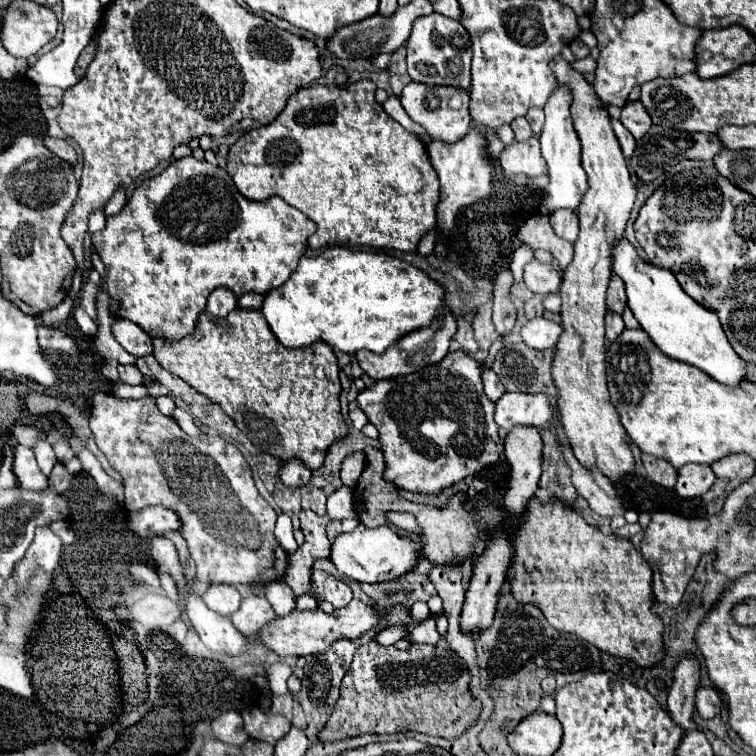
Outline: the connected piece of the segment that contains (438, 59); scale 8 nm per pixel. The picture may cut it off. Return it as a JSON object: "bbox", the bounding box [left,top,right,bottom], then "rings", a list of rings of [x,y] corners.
{"bbox":[407,13,471,89],"rings":[[[439,13],[423,15],[415,19],[411,35],[407,39],[407,67],[413,81],[427,85],[453,85],[469,89],[469,67],[471,67],[471,43],[469,33],[459,21]]]}

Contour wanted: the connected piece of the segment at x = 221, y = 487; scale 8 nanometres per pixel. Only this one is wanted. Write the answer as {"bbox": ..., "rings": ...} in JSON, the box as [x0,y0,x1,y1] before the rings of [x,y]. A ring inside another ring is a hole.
{"bbox":[91,391,289,595],"rings":[[[94,391],[91,394],[91,431],[97,447],[105,453],[111,467],[123,477],[125,503],[129,511],[137,511],[149,505],[163,505],[173,509],[181,523],[181,535],[187,539],[189,553],[197,565],[197,579],[191,585],[197,595],[203,595],[211,583],[227,585],[267,585],[271,581],[283,579],[289,555],[281,549],[273,535],[277,513],[259,495],[255,481],[251,477],[249,463],[241,451],[227,443],[223,437],[199,435],[189,437],[173,417],[159,413],[155,399],[117,399],[109,393]]]}

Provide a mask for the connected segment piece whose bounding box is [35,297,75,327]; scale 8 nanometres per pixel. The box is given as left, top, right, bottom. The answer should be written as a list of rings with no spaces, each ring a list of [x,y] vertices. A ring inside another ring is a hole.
[[[67,297],[61,305],[57,305],[57,307],[53,307],[53,309],[49,309],[49,311],[43,311],[43,313],[39,313],[39,315],[35,315],[35,321],[37,321],[37,325],[55,325],[55,323],[65,323],[69,317],[71,317],[71,313],[73,313],[73,309],[75,309],[75,297]]]

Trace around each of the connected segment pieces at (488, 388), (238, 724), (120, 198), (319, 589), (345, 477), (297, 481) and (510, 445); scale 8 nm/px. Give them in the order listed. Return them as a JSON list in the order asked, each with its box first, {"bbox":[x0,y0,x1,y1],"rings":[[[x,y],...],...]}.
[{"bbox":[481,367,505,401],"rings":[[[481,367],[481,379],[483,379],[483,385],[485,385],[485,395],[491,401],[497,401],[505,393],[505,387],[501,385],[497,375],[489,367]]]},{"bbox":[211,711,249,747],"rings":[[[234,711],[225,712],[221,717],[213,719],[211,729],[213,729],[213,737],[221,743],[227,743],[227,745],[241,747],[249,739],[245,735],[241,715]]]},{"bbox":[103,191,125,217],"rings":[[[117,191],[117,195],[115,195],[115,197],[105,205],[105,209],[103,209],[105,217],[117,215],[117,213],[123,209],[123,205],[125,205],[125,191]]]},{"bbox":[311,571,353,607],"rings":[[[311,571],[311,591],[315,599],[325,599],[329,603],[333,603],[333,607],[345,607],[353,595],[347,583],[343,583],[341,579],[325,573],[325,571]]]},{"bbox":[341,451,365,487],"rings":[[[359,451],[359,453],[349,455],[343,461],[343,467],[341,467],[341,481],[343,481],[343,485],[353,487],[353,483],[357,483],[359,475],[363,471],[363,459],[365,459],[365,455]]]},{"bbox":[279,457,311,487],"rings":[[[297,457],[283,461],[279,469],[279,479],[287,487],[303,487],[309,481],[309,477],[311,477],[311,469],[305,467],[305,463]]]},{"bbox":[501,425,543,517],"rings":[[[533,425],[513,427],[505,437],[505,457],[511,463],[509,489],[503,495],[501,505],[513,515],[519,517],[525,511],[527,499],[537,491],[537,481],[541,477],[541,455],[543,455],[543,431]]]}]

